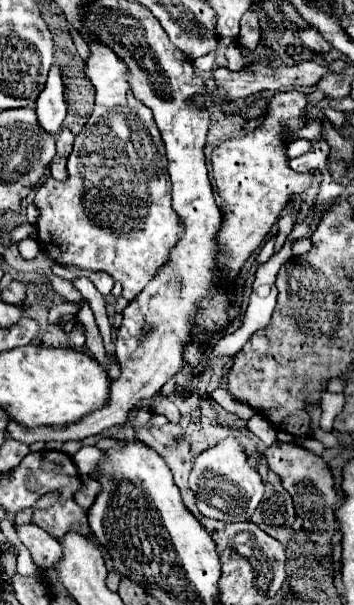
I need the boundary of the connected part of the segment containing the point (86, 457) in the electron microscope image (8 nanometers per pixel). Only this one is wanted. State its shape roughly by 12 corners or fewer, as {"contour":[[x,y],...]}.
{"contour":[[84,446],[72,456],[78,474],[86,476],[100,462],[102,450]]}

